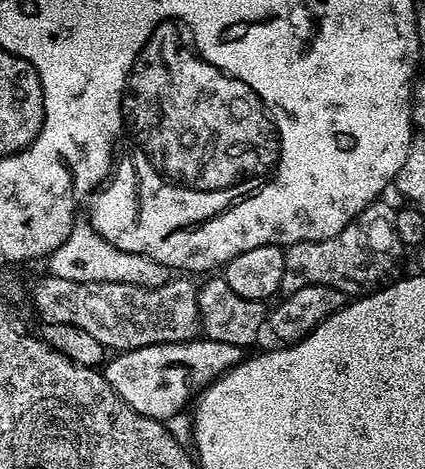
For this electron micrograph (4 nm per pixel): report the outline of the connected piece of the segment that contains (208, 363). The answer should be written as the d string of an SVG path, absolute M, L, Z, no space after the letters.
M197 337L189 343L159 343L113 354L113 359L102 367L102 374L104 380L116 391L116 396L130 405L130 409L134 409L139 415L169 421L187 405L188 398L190 403L194 393L211 385L231 367L236 367L245 355L243 347Z

